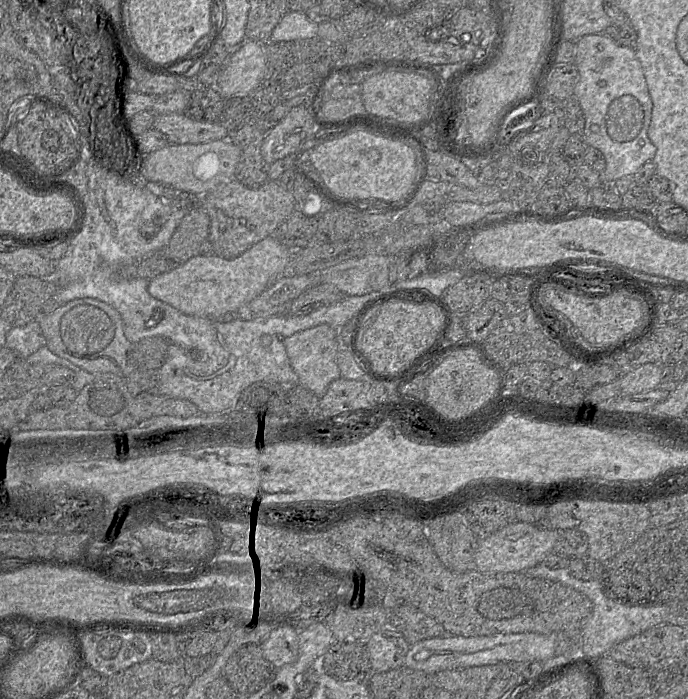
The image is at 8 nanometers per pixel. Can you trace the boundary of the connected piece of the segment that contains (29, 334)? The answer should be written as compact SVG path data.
M37 320L22 327L12 327L6 338L6 346L14 351L18 358L26 359L44 345L45 337Z

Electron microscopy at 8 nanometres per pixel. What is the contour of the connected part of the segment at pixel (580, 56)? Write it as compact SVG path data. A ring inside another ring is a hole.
M604 34L585 35L576 41L574 64L578 69L578 82L573 96L578 99L585 117L583 138L605 158L603 181L613 184L620 178L632 177L656 154L656 147L648 137L652 99L634 48L622 46Z

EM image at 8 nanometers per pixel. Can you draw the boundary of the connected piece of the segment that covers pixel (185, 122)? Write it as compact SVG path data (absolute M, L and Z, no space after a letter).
M184 113L156 114L153 128L165 134L169 144L199 144L228 139L228 130L223 124L194 120Z

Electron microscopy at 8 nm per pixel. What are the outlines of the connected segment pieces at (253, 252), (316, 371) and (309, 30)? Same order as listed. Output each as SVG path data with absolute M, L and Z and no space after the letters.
M269 236L261 240L260 242L252 245L248 250L246 250L244 253L239 255L236 258L233 259L225 259L222 257L219 257L217 255L195 255L191 257L189 260L181 264L180 266L162 273L152 279L148 282L148 292L150 295L162 302L165 302L169 304L170 306L176 308L180 312L191 315L191 316L199 316L203 318L211 318L211 317L219 317L224 315L225 313L235 313L237 316L237 310L244 304L248 303L252 299L254 299L256 296L258 296L261 292L263 292L272 282L277 280L280 276L283 275L302 275L302 274L288 274L288 264L290 262L290 253L293 251L289 247L287 247L285 244L283 244L276 236Z
M320 324L284 338L283 343L298 383L316 394L319 399L330 383L341 377L336 362L336 354L341 347L337 329L328 324Z
M288 11L273 29L270 42L286 42L317 37L318 24L311 21L305 12Z

